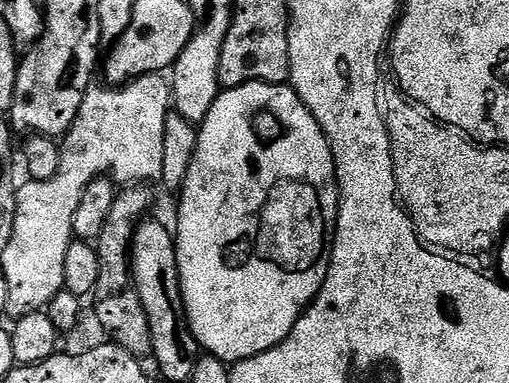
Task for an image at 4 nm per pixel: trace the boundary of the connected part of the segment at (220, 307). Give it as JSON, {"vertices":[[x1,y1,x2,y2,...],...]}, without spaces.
{"vertices":[[251,81,240,85,237,89,224,89,217,97,204,121,199,122,196,134,196,150,190,163,190,171,186,171,184,185,178,191,180,206,176,209,176,263,180,276,180,300,182,313,186,318,188,329,196,340,197,346,207,356,216,357,225,363,245,361,254,355,262,355,274,346,281,345,290,335,294,323,304,314,318,295,322,283,328,274,330,256,330,238,336,227,336,209,332,208,338,201,336,188,336,164,330,143,318,127,314,115,302,103,302,99,291,84,271,85,261,81]]}

